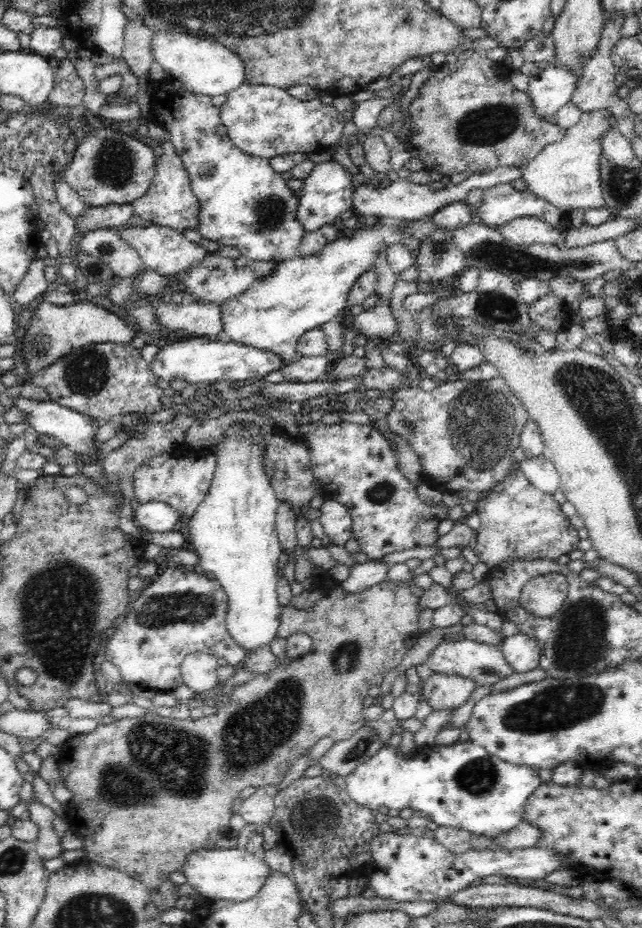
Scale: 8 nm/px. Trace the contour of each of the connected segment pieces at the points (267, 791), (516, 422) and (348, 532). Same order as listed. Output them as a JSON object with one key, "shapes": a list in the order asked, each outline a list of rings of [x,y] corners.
{"shapes":[[[[278,785],[262,786],[248,798],[243,800],[238,808],[238,812],[248,824],[260,824],[266,828],[268,826],[276,805]]],[[[495,375],[494,378],[483,379],[480,381],[443,381],[436,385],[434,390],[424,391],[420,388],[410,388],[408,383],[405,382],[392,396],[393,407],[388,411],[386,415],[386,424],[389,429],[398,436],[401,436],[407,443],[414,449],[414,452],[418,455],[420,466],[422,467],[423,475],[428,478],[428,483],[433,488],[438,489],[441,492],[457,493],[460,490],[472,490],[472,492],[478,492],[482,495],[487,491],[492,490],[498,482],[502,482],[503,478],[510,473],[516,466],[516,462],[512,457],[512,452],[519,446],[519,440],[524,425],[529,420],[529,414],[521,400],[514,395],[514,392],[510,391],[508,384],[501,375]]],[[[325,498],[317,518],[333,544],[344,545],[352,534],[350,511],[337,500]]]]}

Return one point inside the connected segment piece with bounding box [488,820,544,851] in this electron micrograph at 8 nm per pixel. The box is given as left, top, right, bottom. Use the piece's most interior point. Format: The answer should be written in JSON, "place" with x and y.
{"place":[526,834]}

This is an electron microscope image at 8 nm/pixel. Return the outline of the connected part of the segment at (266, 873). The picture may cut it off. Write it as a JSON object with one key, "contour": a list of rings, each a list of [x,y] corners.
{"contour":[[[199,847],[187,855],[186,862],[182,865],[180,868],[186,874],[188,884],[192,884],[196,892],[208,896],[208,901],[244,902],[258,894],[259,888],[271,874],[270,866],[264,861],[262,853],[251,853],[238,847]]]}

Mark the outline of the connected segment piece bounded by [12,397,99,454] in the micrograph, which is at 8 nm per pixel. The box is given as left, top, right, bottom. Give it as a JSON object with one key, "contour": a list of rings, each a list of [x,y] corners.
{"contour":[[[18,397],[12,398],[12,404],[26,415],[25,422],[37,434],[54,436],[64,443],[72,454],[90,454],[99,449],[92,437],[96,425],[87,415],[66,408],[53,401],[37,402]]]}

